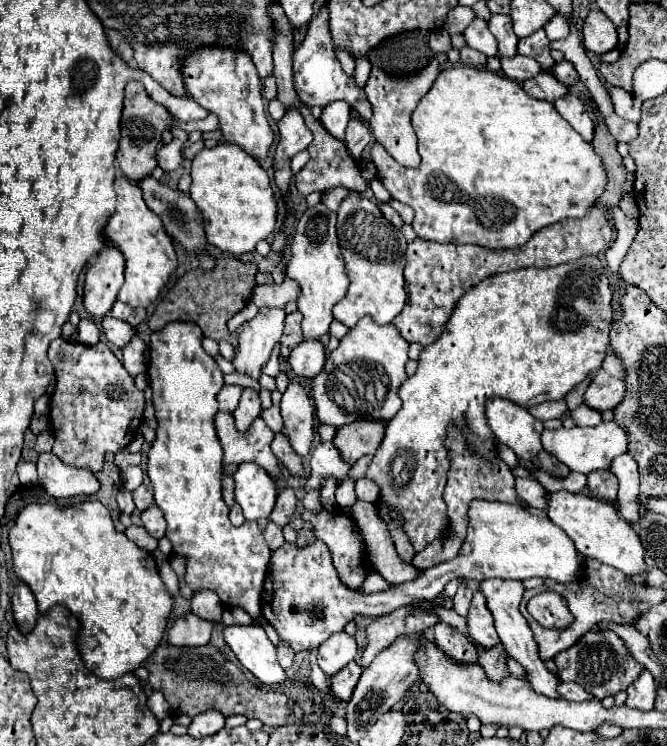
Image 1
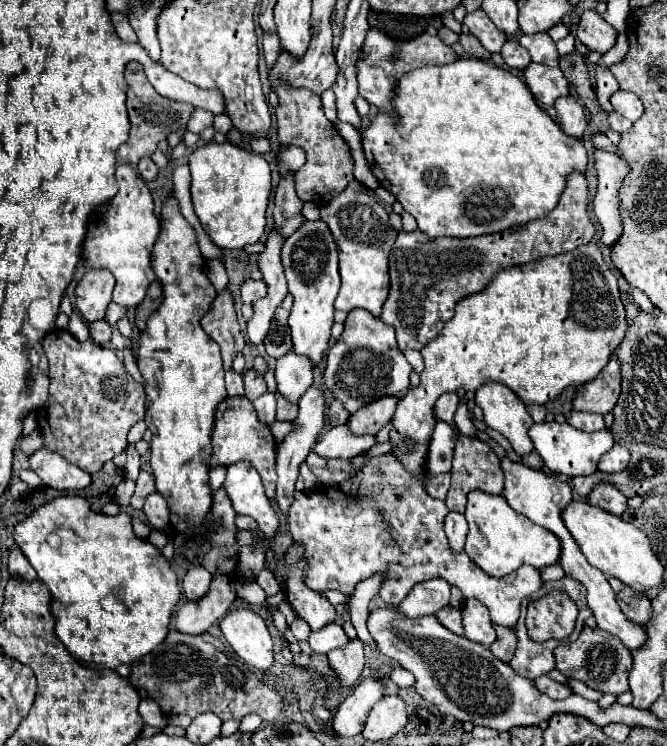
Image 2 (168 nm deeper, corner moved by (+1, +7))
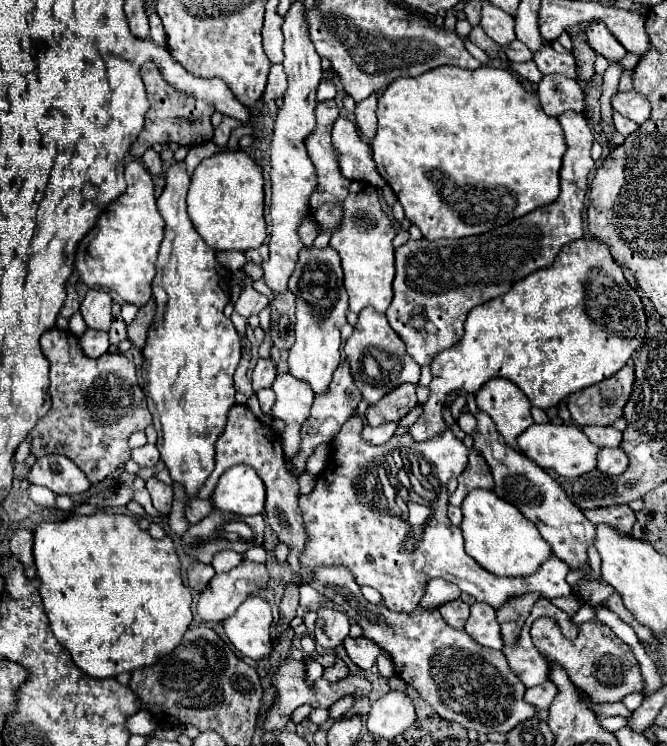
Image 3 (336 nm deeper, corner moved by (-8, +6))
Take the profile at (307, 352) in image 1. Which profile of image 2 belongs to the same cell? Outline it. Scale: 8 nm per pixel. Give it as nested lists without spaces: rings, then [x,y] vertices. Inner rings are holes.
[[[289,351],[281,359],[277,359],[275,379],[277,379],[277,391],[289,401],[297,403],[299,397],[313,383],[313,363],[305,355]]]

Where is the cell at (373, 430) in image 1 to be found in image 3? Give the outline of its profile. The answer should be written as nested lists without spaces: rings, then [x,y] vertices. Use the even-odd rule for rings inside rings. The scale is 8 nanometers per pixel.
[[[402,384],[388,392],[380,402],[366,410],[366,420],[370,426],[380,426],[386,422],[398,422],[416,406],[416,384]]]

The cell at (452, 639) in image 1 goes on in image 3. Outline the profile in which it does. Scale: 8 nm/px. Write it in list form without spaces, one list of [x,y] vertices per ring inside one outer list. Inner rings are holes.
[[[452,600],[452,602],[446,602],[442,606],[438,606],[438,612],[442,614],[442,618],[456,630],[462,630],[466,620],[468,620],[468,612],[470,612],[470,606],[464,604],[462,600]]]

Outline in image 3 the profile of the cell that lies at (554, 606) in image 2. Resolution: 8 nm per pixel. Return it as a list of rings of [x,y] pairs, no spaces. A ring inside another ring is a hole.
[[[542,617],[536,620],[536,624],[532,624],[530,633],[534,646],[540,652],[548,654],[558,664],[562,664],[562,668],[568,672],[574,686],[580,692],[584,692],[590,698],[590,702],[594,704],[620,702],[630,692],[642,692],[644,678],[640,674],[640,666],[632,648],[624,644],[610,630],[610,626],[598,620],[590,620],[578,626],[578,636],[574,640],[566,640],[560,631],[560,626],[554,620]]]

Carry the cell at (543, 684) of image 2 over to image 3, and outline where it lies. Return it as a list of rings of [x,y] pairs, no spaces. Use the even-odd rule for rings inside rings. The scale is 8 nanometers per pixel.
[[[546,680],[544,684],[538,684],[536,688],[528,688],[526,694],[524,694],[524,702],[532,704],[534,708],[542,708],[546,710],[548,704],[552,704],[552,698],[556,696],[556,686]]]

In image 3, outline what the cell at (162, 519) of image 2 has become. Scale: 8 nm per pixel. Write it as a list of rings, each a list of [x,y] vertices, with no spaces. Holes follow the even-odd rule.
[[[156,476],[146,480],[146,490],[150,492],[152,504],[156,506],[156,510],[170,514],[172,508],[172,486],[166,486],[164,482],[160,482]]]

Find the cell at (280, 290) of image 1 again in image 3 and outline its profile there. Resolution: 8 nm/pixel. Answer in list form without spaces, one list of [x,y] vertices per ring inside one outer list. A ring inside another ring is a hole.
[[[246,286],[240,294],[240,298],[234,302],[234,312],[244,316],[244,318],[250,318],[252,314],[260,314],[260,310],[264,310],[268,306],[268,298],[260,292],[256,292],[252,286]]]

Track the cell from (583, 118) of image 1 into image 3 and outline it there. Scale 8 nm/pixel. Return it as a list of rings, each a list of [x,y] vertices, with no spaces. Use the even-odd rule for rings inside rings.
[[[566,112],[564,116],[558,116],[558,122],[564,130],[564,140],[566,140],[568,150],[564,152],[562,168],[560,168],[560,196],[554,202],[550,202],[548,206],[536,208],[534,212],[528,212],[526,216],[510,224],[504,224],[480,236],[468,236],[460,240],[416,240],[416,242],[410,240],[408,244],[396,248],[394,300],[390,308],[386,310],[386,316],[392,330],[404,340],[408,354],[420,366],[430,366],[438,352],[452,348],[462,338],[464,320],[474,306],[506,294],[514,282],[526,278],[528,274],[540,268],[548,268],[564,244],[574,242],[584,236],[582,206],[584,206],[584,196],[588,190],[588,174],[590,174],[590,168],[594,166],[594,160],[590,158],[590,146],[592,146],[594,134],[588,128],[588,122],[582,114]]]

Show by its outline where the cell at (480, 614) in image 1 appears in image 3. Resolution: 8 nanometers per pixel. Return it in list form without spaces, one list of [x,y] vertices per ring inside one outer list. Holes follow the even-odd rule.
[[[476,602],[470,606],[470,618],[464,626],[464,632],[472,636],[480,646],[486,646],[492,650],[502,650],[504,646],[494,608],[484,602]]]

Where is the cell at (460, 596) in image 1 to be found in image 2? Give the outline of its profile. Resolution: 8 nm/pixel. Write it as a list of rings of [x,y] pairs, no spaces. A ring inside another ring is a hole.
[[[449,513],[445,517],[445,533],[447,533],[447,539],[449,539],[449,547],[451,547],[451,551],[455,555],[463,553],[467,529],[469,527],[467,527],[465,515],[461,515],[461,513]]]

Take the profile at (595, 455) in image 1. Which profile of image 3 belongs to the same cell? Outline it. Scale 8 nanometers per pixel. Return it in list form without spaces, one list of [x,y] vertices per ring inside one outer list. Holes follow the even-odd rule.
[[[532,424],[518,436],[518,446],[532,462],[536,462],[544,470],[554,470],[564,478],[578,478],[596,468],[596,448],[582,432],[582,428],[574,424]]]

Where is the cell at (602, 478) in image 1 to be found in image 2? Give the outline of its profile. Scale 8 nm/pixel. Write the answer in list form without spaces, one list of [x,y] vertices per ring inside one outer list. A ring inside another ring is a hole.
[[[609,481],[597,483],[597,485],[591,489],[587,501],[589,501],[591,505],[603,507],[605,511],[611,511],[613,515],[621,515],[621,513],[627,509],[627,497],[625,497],[615,485],[611,485]]]

